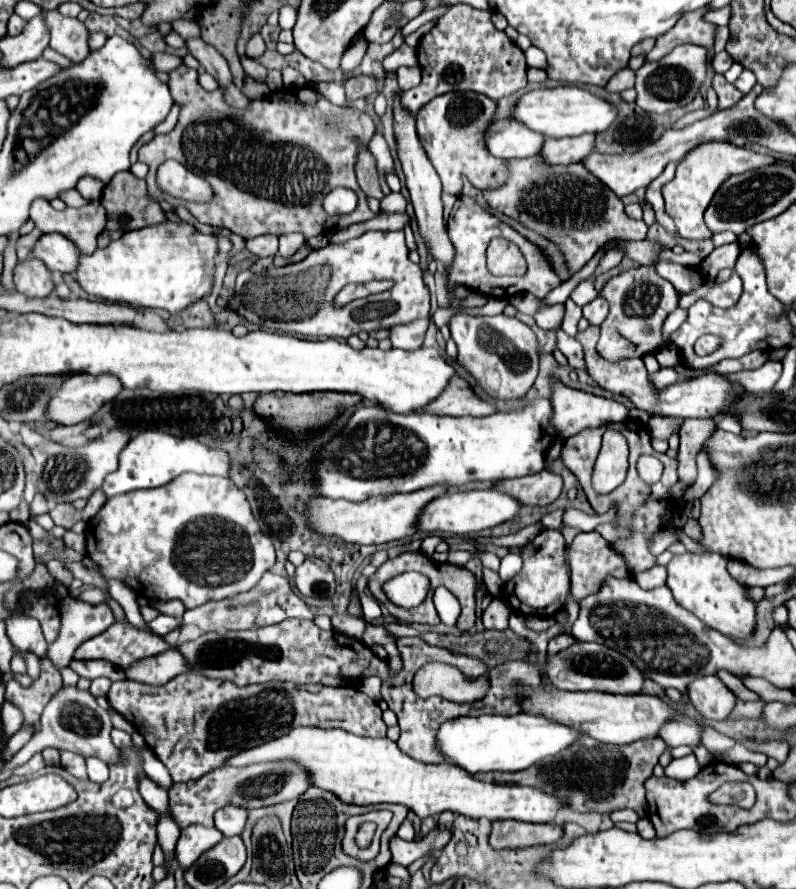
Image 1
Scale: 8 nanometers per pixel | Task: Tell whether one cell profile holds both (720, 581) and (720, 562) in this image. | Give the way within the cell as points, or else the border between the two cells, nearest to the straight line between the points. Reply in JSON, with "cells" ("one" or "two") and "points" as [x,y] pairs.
{"cells":"one","points":[[720,572]]}

